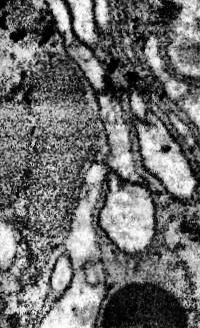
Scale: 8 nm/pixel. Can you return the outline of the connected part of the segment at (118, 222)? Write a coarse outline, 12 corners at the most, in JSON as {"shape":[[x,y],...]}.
{"shape":[[108,173],[100,227],[140,255],[156,233],[146,185]]}

